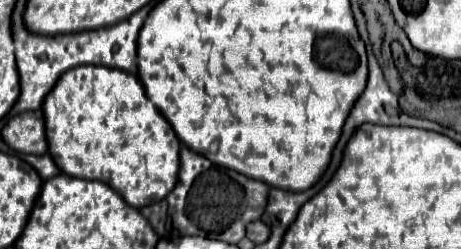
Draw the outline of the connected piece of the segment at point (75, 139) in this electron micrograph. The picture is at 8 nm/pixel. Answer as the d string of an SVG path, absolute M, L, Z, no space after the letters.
M81 65L65 71L55 89L49 91L43 105L45 135L49 141L49 157L53 163L71 177L107 183L115 189L123 201L135 209L161 201L177 183L179 171L179 139L167 119L147 99L141 81L121 69Z

